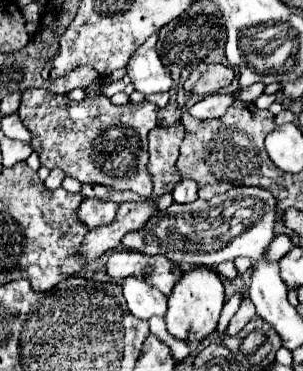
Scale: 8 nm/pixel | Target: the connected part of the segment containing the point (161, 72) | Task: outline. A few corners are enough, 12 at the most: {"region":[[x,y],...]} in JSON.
{"region":[[158,31],[127,68],[135,90],[167,92],[173,84],[157,56]]}

